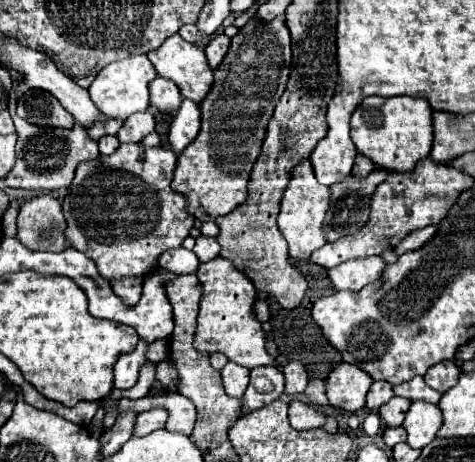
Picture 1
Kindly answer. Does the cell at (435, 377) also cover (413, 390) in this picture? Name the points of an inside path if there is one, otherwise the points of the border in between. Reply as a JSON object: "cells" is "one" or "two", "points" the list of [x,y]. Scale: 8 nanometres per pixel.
{"cells":"two","points":[[424,377],[426,384],[430,388],[437,390],[441,395]]}

